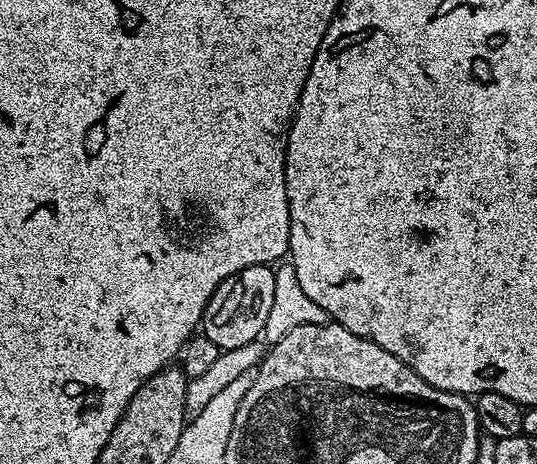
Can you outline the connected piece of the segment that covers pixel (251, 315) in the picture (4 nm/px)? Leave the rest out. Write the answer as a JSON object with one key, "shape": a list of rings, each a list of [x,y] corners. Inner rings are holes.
{"shape":[[[267,265],[246,267],[225,279],[214,291],[204,312],[203,336],[210,338],[221,351],[255,342],[263,334],[270,307],[273,306],[274,279],[273,270]]]}

